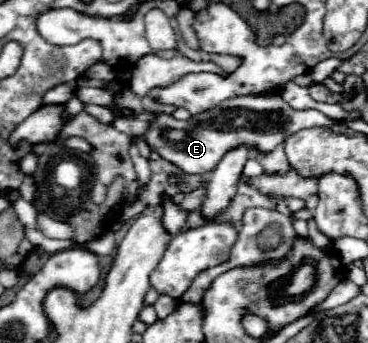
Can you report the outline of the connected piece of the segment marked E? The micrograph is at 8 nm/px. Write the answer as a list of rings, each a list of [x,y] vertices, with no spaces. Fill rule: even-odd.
[[[260,93],[260,95],[232,97],[210,111],[192,115],[188,121],[176,121],[168,113],[160,113],[142,137],[152,151],[156,151],[162,159],[170,161],[172,165],[176,165],[184,175],[210,175],[214,167],[220,163],[222,155],[226,155],[226,151],[232,151],[234,147],[240,147],[242,143],[260,153],[270,153],[300,129],[316,125],[332,125],[332,123],[340,123],[340,119],[330,119],[316,109],[294,109],[278,93],[276,95]],[[162,129],[166,129],[165,143],[155,146],[154,131]]]

